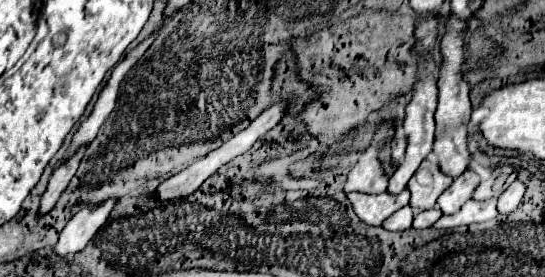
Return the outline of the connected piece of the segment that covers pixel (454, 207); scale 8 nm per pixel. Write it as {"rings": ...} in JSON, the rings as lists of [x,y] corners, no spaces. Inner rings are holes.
{"rings":[[[473,169],[465,171],[465,173],[463,173],[459,179],[455,179],[453,185],[439,197],[439,201],[437,201],[439,209],[441,209],[443,213],[447,213],[447,215],[459,211],[459,209],[463,207],[463,203],[471,199],[471,195],[473,195],[475,187],[479,185],[479,181],[481,181],[481,179],[479,179],[479,175],[477,175]]]}

